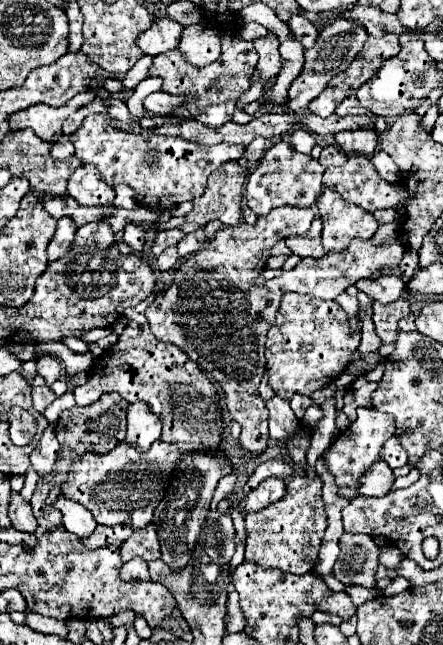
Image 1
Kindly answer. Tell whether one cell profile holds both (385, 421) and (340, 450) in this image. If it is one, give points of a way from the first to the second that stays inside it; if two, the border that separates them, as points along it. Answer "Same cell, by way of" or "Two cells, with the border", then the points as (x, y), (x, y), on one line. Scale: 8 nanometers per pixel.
Same cell, by way of (365, 430)

